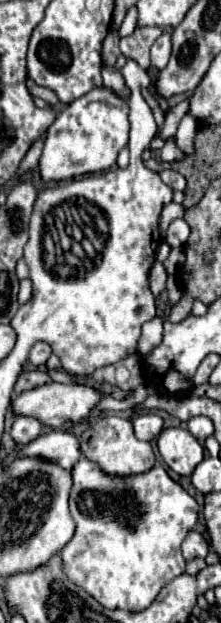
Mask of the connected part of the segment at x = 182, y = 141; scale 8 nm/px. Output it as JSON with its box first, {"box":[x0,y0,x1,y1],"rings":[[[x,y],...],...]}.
{"box":[176,115,196,153],"rings":[[[184,115],[180,121],[180,127],[176,131],[176,143],[182,151],[192,153],[192,139],[196,133],[196,119],[192,115]]]}

